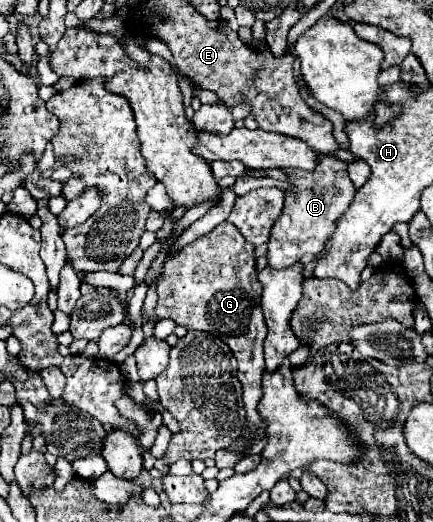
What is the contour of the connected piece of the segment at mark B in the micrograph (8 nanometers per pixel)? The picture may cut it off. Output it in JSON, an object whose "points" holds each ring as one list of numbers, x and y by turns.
{"points":[[317,155,317,167,313,171,283,169,289,187,285,189,285,207,273,225,266,255,267,266,275,269,297,263,303,255,319,255,325,247,327,235,335,229,335,219,349,207,355,187,347,175,347,163,333,155]]}

